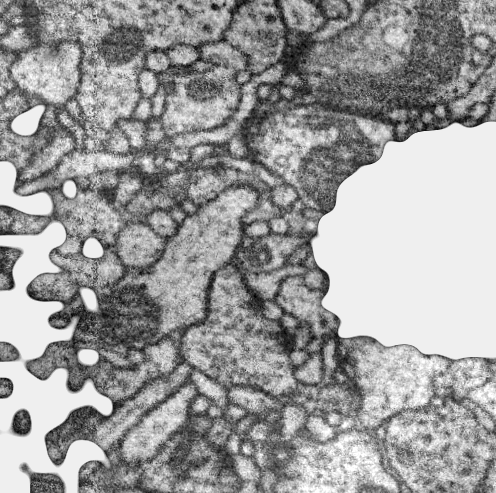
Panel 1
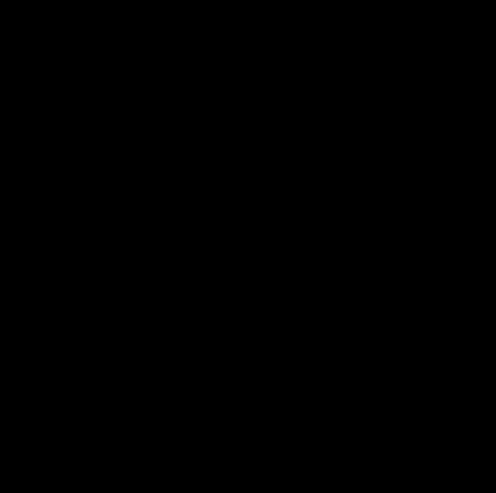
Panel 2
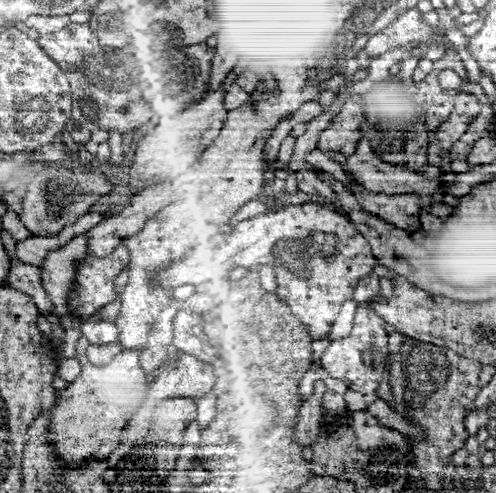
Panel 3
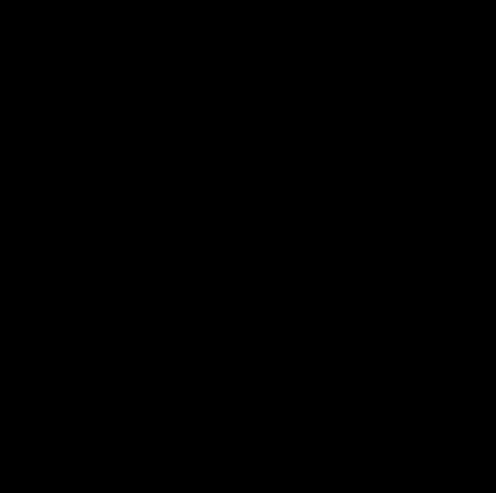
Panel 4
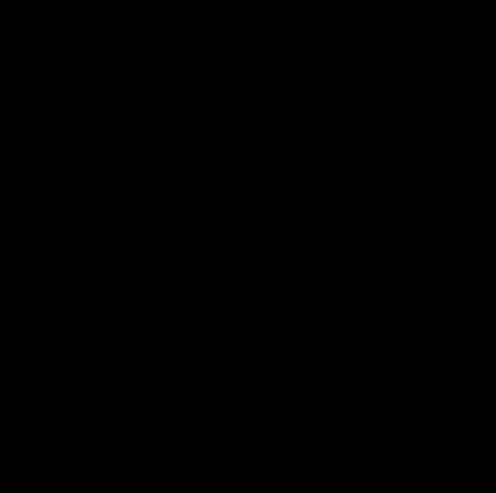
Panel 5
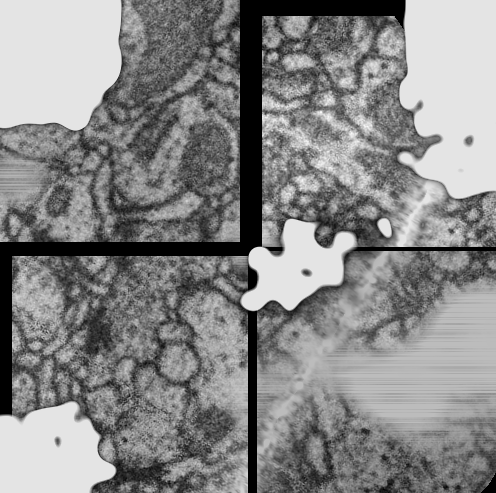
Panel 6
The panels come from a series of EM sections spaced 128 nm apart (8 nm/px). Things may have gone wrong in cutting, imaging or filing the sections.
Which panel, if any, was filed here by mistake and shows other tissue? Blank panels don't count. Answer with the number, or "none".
none

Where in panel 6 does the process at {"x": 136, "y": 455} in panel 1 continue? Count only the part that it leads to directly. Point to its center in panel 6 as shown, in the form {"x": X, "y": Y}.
{"x": 298, "y": 340}

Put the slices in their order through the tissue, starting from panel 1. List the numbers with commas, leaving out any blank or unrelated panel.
1, 6, 3

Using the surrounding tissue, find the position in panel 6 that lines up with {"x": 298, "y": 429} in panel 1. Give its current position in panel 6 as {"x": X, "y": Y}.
{"x": 418, "y": 317}

